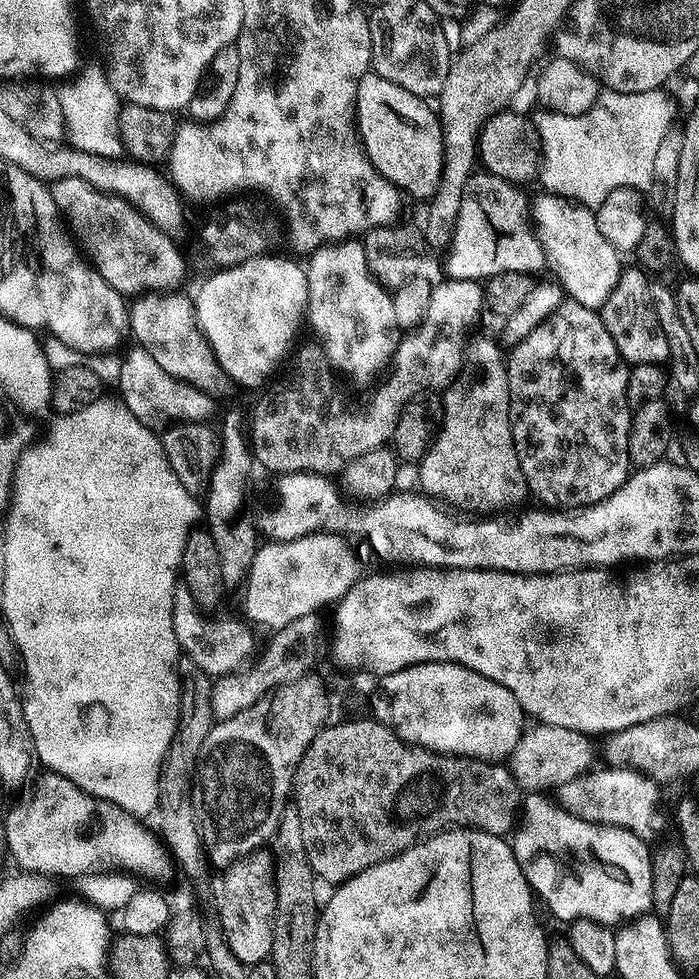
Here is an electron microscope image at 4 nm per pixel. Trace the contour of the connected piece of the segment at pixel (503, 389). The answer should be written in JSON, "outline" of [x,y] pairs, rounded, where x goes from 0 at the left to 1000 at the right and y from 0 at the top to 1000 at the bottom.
{"outline":[[[687,374],[677,384],[654,386],[639,394],[635,404],[635,430],[611,462],[598,471],[605,506],[664,525],[704,525],[708,519],[738,515],[753,507],[750,485],[735,460],[732,436],[727,426],[727,377]]]}

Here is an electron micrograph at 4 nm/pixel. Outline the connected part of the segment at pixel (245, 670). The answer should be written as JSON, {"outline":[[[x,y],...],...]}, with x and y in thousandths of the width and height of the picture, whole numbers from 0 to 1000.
{"outline":[[[452,627],[429,630],[409,640],[391,645],[389,654],[381,655],[379,658],[376,655],[375,665],[359,677],[322,691],[308,692],[303,695],[303,707],[298,713],[305,732],[316,736],[345,729],[391,704],[401,703],[405,699],[412,699],[436,689],[452,674],[452,658],[446,655],[446,649],[458,637],[456,631],[458,629]]]}

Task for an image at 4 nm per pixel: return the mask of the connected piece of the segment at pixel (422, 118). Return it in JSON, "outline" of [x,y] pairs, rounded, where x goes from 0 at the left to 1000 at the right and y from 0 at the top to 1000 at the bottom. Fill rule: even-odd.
{"outline":[[[522,76],[509,87],[506,130],[526,163],[545,180],[589,200],[619,199],[635,170],[635,144],[627,134],[621,114],[599,98],[552,84],[536,76]],[[561,106],[584,106],[584,123]]]}

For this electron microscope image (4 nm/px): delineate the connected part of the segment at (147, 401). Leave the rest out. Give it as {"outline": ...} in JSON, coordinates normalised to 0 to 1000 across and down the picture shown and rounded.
{"outline":[[[189,353],[183,365],[172,372],[172,404],[176,416],[213,435],[240,435],[247,431],[292,431],[303,421],[305,406],[273,396],[266,390],[237,382],[215,362],[199,353]]]}

